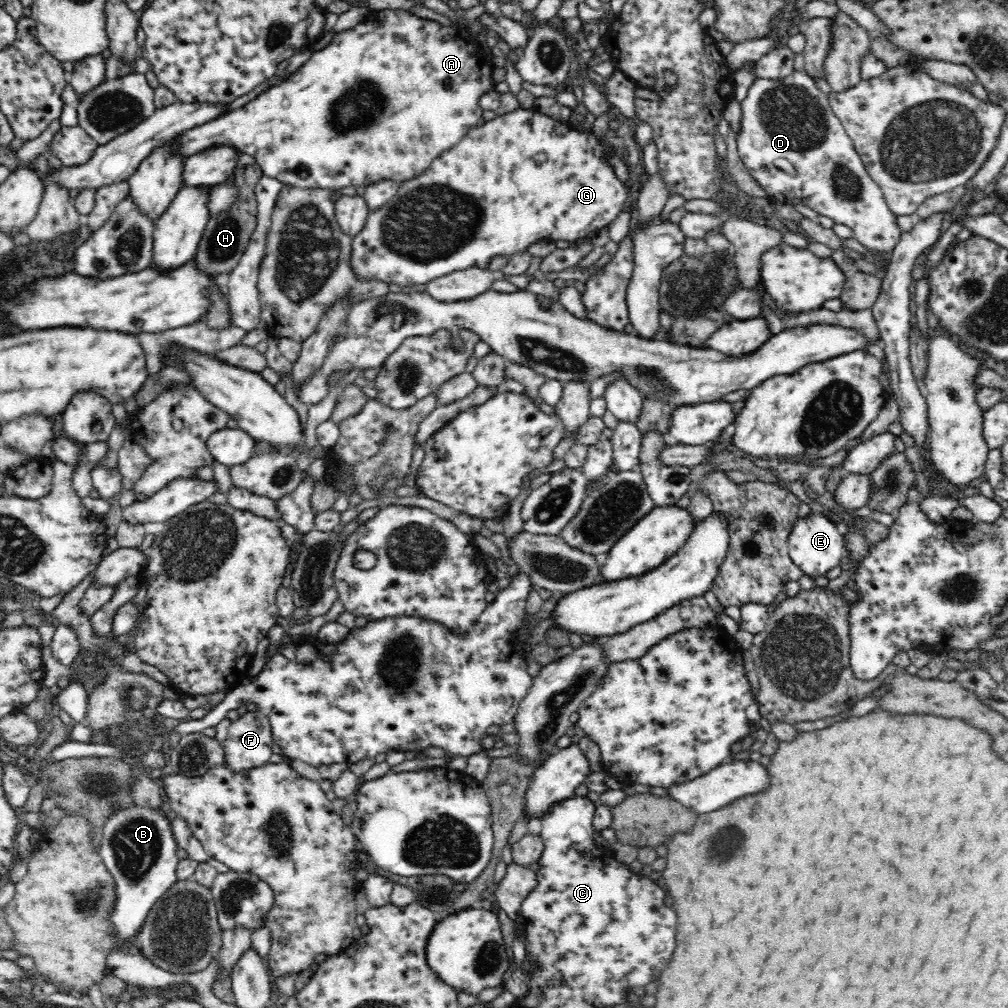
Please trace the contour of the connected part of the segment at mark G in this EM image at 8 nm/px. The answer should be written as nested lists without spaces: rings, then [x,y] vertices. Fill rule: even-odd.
[[[519,108],[507,114],[499,115],[490,122],[485,121],[476,127],[472,127],[464,135],[464,138],[456,143],[456,146],[435,158],[423,173],[401,183],[397,194],[390,199],[390,202],[382,206],[380,210],[371,212],[362,231],[352,237],[351,268],[359,282],[382,282],[388,286],[394,283],[402,288],[426,285],[436,278],[447,276],[452,272],[468,270],[468,268],[486,270],[489,268],[490,261],[495,257],[505,256],[508,258],[526,251],[532,244],[543,239],[552,242],[558,240],[576,242],[580,239],[592,238],[600,228],[610,225],[619,216],[626,203],[626,196],[628,196],[628,183],[616,177],[612,167],[604,161],[602,145],[598,143],[598,139],[594,137],[592,132],[580,132],[571,123],[554,120],[554,118],[534,109]]]

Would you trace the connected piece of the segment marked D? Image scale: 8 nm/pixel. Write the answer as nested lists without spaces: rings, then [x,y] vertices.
[[[794,71],[785,79],[778,80],[756,78],[748,89],[746,98],[741,102],[741,108],[742,129],[737,136],[738,154],[742,162],[744,162],[744,166],[746,166],[750,174],[752,174],[752,178],[766,190],[767,197],[772,198],[775,202],[784,203],[788,206],[793,203],[803,204],[811,208],[815,213],[818,213],[818,215],[832,219],[835,224],[848,226],[848,228],[853,231],[853,238],[879,258],[890,258],[892,254],[894,254],[896,246],[898,246],[898,242],[900,242],[900,238],[902,238],[903,234],[897,224],[897,217],[889,210],[886,199],[884,199],[884,195],[882,194],[882,189],[880,189],[872,180],[872,177],[866,172],[864,162],[862,162],[860,155],[856,152],[852,139],[848,136],[841,120],[836,116],[836,113],[830,106],[829,96],[816,87],[816,84],[808,73],[804,71]]]

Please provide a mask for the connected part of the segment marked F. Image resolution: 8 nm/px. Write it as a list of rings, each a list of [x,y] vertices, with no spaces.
[[[256,710],[248,711],[236,722],[231,722],[228,729],[228,738],[222,742],[225,753],[225,765],[232,773],[248,772],[269,763],[274,742],[271,734],[271,725],[267,717]]]

